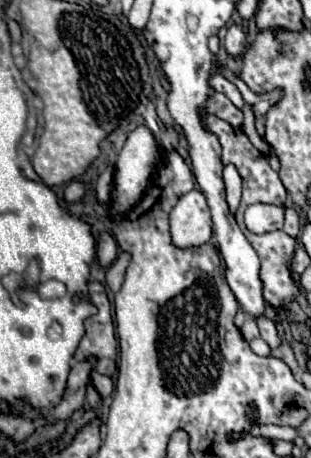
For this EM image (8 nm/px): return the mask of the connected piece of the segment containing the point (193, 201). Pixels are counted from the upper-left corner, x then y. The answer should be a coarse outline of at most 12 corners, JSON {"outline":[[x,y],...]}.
{"outline":[[191,190],[169,214],[171,242],[195,248],[211,240],[205,196]]}

